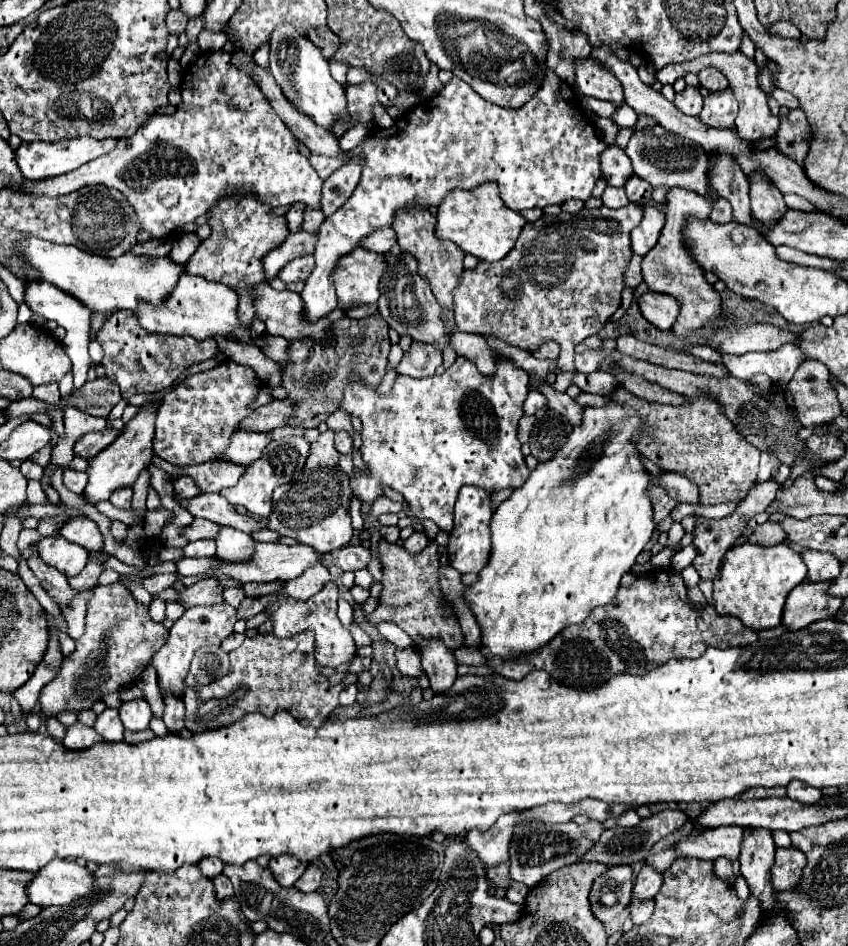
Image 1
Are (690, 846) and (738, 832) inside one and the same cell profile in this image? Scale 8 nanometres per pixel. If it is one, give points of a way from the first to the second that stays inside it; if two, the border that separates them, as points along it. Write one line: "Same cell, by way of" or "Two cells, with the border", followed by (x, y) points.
Same cell, by way of (719, 851)

